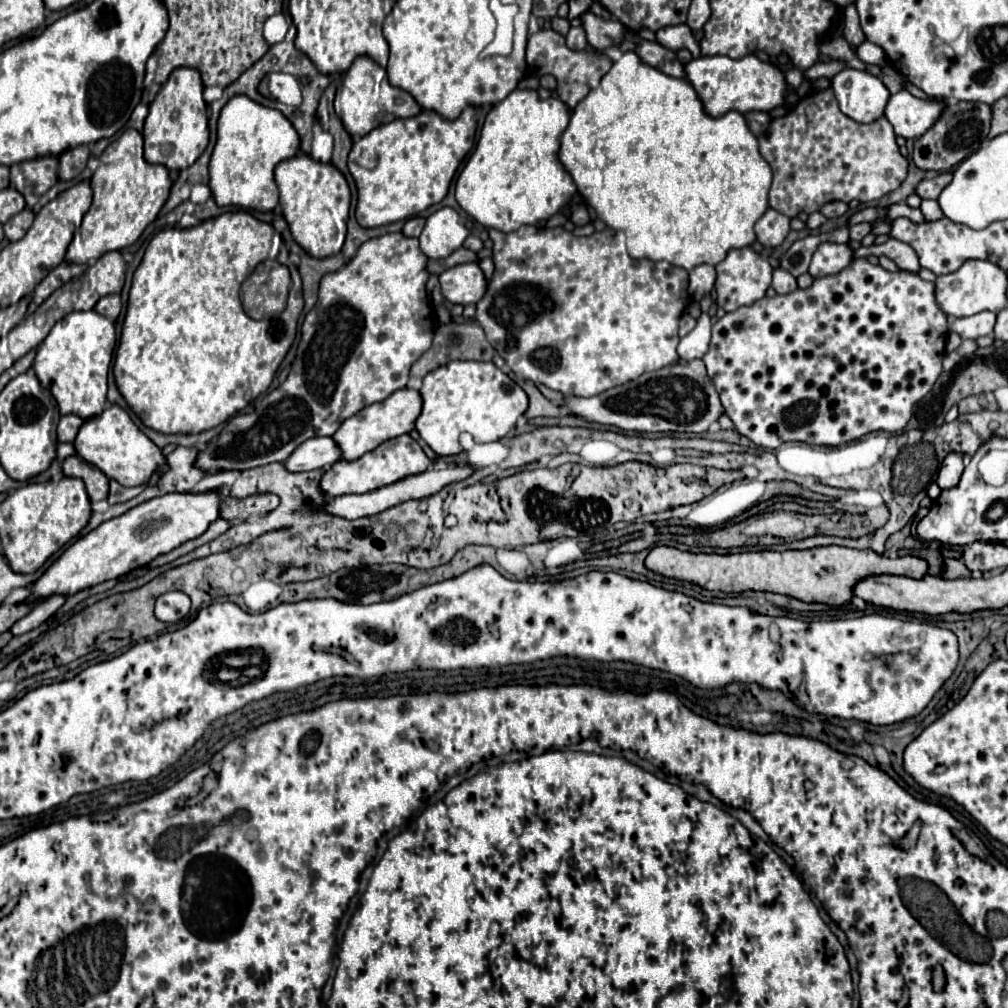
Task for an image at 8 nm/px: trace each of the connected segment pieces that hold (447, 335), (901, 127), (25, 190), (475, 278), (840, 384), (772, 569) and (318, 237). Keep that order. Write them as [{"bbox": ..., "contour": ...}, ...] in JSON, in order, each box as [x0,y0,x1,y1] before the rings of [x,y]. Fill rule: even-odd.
[{"bbox":[410,319,494,379],"contour":[[[468,319],[464,323],[448,323],[436,331],[432,347],[412,365],[410,375],[422,379],[426,373],[452,359],[492,361],[492,357],[494,349],[476,321]]]},{"bbox":[884,89,944,139],"contour":[[[904,89],[888,99],[884,115],[892,123],[896,135],[902,135],[904,139],[916,139],[936,123],[942,109],[944,103],[916,99]]]},{"bbox":[10,157,58,195],"contour":[[[40,157],[10,167],[10,185],[22,195],[44,195],[58,181],[58,159]]]},{"bbox":[438,263,486,303],"contour":[[[462,263],[446,269],[444,273],[440,273],[438,281],[444,299],[450,303],[478,303],[486,293],[486,279],[478,263]]]},{"bbox":[702,259,948,449],"contour":[[[854,259],[840,273],[814,279],[814,283],[806,289],[796,289],[788,295],[762,297],[748,307],[740,307],[732,313],[726,313],[722,319],[718,319],[712,325],[710,351],[702,357],[702,361],[708,369],[708,377],[712,379],[712,383],[716,385],[716,391],[720,393],[724,413],[732,419],[734,429],[740,435],[748,437],[758,447],[776,449],[786,441],[802,441],[808,445],[838,447],[838,445],[856,441],[872,431],[900,433],[906,427],[906,423],[912,417],[912,407],[932,389],[932,385],[942,373],[946,337],[948,337],[948,319],[946,319],[946,313],[940,309],[940,303],[936,301],[934,283],[924,281],[918,273],[910,273],[910,271],[892,273],[892,271],[882,269],[880,265],[868,263],[866,259]]]},{"bbox":[646,547,928,605],"contour":[[[654,547],[646,561],[646,569],[660,573],[670,579],[680,579],[696,583],[710,591],[742,593],[742,591],[772,591],[800,599],[804,603],[824,603],[824,605],[844,605],[852,597],[852,587],[868,575],[904,575],[920,579],[926,575],[928,565],[924,559],[906,557],[884,557],[870,549],[858,551],[848,547],[814,547],[806,551],[744,551],[736,555],[716,555],[716,553],[688,553],[674,547]]]},{"bbox":[274,153,350,257],"contour":[[[300,153],[274,169],[280,191],[280,207],[294,241],[310,257],[330,257],[342,249],[350,209],[350,189],[344,175],[332,163],[320,163]]]}]

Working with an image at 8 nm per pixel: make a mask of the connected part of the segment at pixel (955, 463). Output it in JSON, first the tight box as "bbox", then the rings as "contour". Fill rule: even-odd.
{"bbox":[936,453,964,489],"contour":[[[948,453],[944,457],[944,461],[942,461],[942,467],[940,467],[936,483],[940,485],[940,489],[956,487],[958,481],[960,481],[960,477],[962,477],[962,471],[964,471],[962,455],[960,453]]]}

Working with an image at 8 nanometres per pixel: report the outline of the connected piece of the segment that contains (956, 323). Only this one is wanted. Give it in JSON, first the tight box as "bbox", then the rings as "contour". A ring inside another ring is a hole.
{"bbox":[950,311,996,339],"contour":[[[980,311],[970,317],[954,319],[950,325],[950,331],[958,333],[962,339],[978,339],[984,335],[992,335],[994,323],[996,323],[996,313]]]}

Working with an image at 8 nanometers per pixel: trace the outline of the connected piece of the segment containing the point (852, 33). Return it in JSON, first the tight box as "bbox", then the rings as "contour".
{"bbox":[842,5,866,49],"contour":[[[848,5],[844,9],[844,31],[842,31],[844,39],[856,49],[866,37],[860,29],[860,23],[858,23],[858,13],[856,13],[856,7],[854,5]]]}

